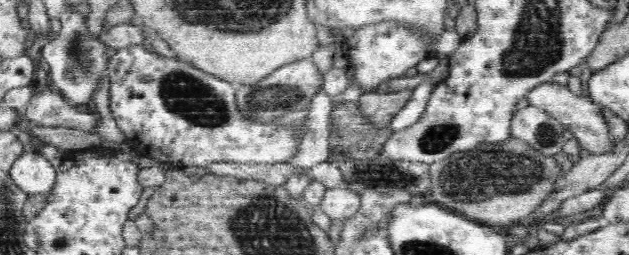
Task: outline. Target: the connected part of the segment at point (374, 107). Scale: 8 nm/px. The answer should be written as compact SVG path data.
M403 88L402 91L394 93L382 91L381 94L370 91L364 92L357 104L370 123L376 127L389 127L394 116L406 105L410 96L410 88Z

